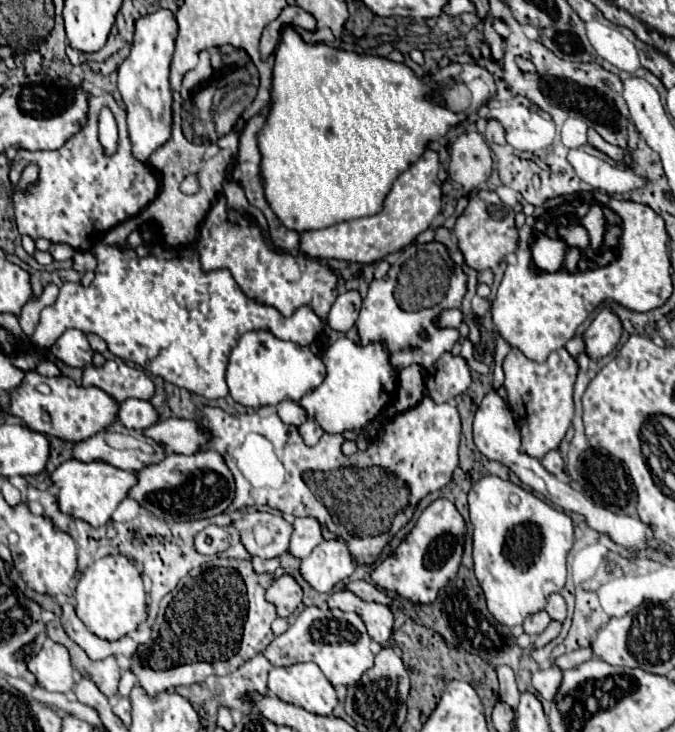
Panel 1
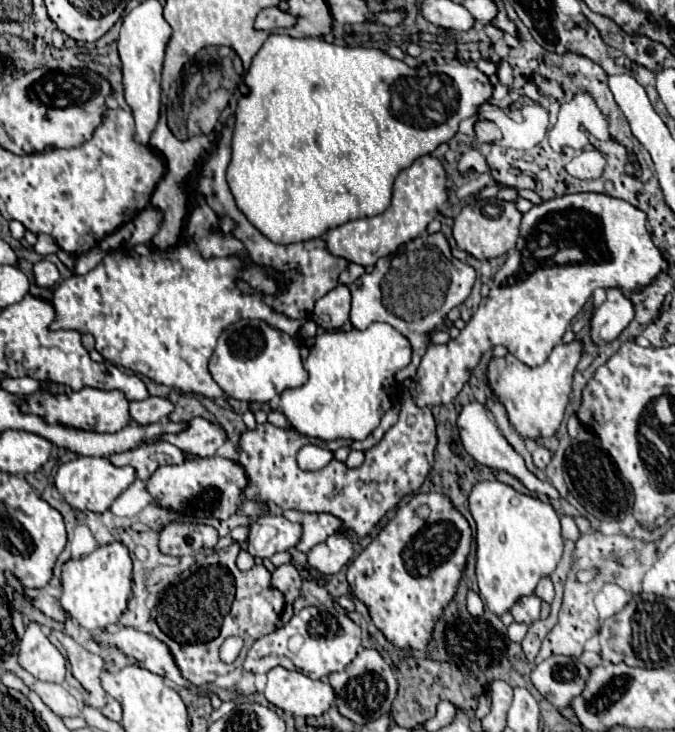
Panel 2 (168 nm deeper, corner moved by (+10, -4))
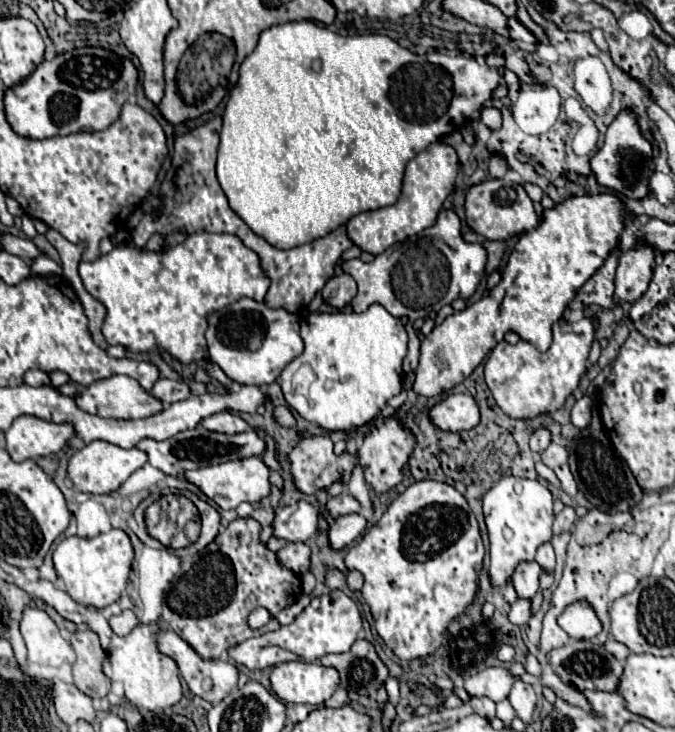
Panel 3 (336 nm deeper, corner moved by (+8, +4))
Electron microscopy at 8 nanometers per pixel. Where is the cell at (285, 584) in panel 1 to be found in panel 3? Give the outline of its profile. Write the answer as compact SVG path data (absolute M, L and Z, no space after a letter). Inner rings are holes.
M288 543L278 551L278 563L288 571L302 575L310 569L310 549L306 543Z

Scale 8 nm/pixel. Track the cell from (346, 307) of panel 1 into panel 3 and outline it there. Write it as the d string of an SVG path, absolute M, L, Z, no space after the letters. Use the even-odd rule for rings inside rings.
M346 273L340 277L332 277L324 285L322 297L324 297L324 303L328 303L330 307L340 311L356 297L356 281Z

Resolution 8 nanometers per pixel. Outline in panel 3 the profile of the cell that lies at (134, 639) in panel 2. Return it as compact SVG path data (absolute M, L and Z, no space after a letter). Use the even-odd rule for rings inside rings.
M160 629L158 631L158 637L156 637L156 643L158 643L158 651L168 655L170 659L176 661L178 669L180 669L180 675L184 677L184 681L188 683L190 691L210 703L220 703L234 687L236 687L236 681L238 681L238 669L234 665L230 665L226 659L218 659L218 661L204 661L200 659L194 649L190 649L190 645L186 641L182 641L172 629Z

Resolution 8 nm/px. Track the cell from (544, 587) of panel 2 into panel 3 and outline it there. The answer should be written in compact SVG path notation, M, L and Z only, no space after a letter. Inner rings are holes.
M542 545L542 547L538 547L536 563L538 563L546 573L554 573L556 559L554 559L554 549L552 549L552 545Z

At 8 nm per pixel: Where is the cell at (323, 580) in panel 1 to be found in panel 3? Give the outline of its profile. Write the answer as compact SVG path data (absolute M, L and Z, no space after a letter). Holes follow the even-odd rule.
M352 513L346 517L338 517L334 521L334 525L330 525L328 529L328 543L334 551L340 551L344 547L348 547L350 543L354 543L362 533L366 531L366 519Z

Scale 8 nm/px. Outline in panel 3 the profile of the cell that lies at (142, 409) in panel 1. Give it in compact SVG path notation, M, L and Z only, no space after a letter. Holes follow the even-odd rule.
M158 379L154 387L148 391L154 399L162 401L162 405L172 405L176 401L184 401L190 397L190 389L180 383L180 381L170 381L170 379Z

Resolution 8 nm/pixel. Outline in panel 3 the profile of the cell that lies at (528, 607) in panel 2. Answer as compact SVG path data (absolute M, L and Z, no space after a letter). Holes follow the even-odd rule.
M536 561L530 565L518 565L512 577L512 585L520 599L532 599L540 591L540 573L542 569L538 569Z

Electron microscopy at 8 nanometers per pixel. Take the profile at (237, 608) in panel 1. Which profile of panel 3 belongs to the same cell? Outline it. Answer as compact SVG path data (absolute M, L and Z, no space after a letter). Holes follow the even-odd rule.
M252 517L234 519L210 545L206 545L198 561L182 573L174 589L166 595L162 621L202 659L220 659L238 643L278 629L280 623L276 619L262 629L250 629L246 623L248 613L256 607L266 607L276 617L302 595L300 577L278 565L276 555L260 543L260 529L260 523ZM220 549L236 549L236 561L230 557L230 551L222 553Z

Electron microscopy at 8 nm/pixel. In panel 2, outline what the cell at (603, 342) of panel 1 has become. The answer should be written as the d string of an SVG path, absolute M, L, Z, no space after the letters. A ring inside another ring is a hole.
M608 289L606 301L594 311L592 317L592 341L614 341L622 329L634 319L634 305L622 289Z

